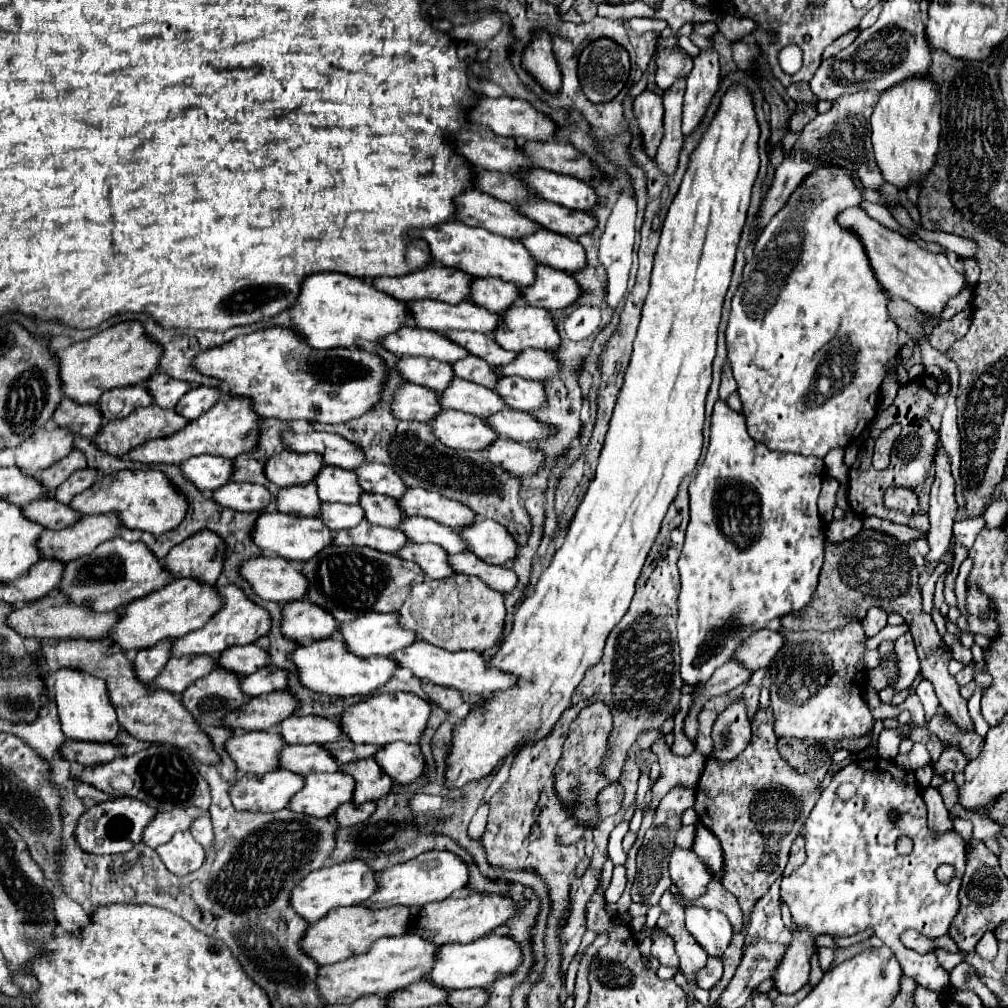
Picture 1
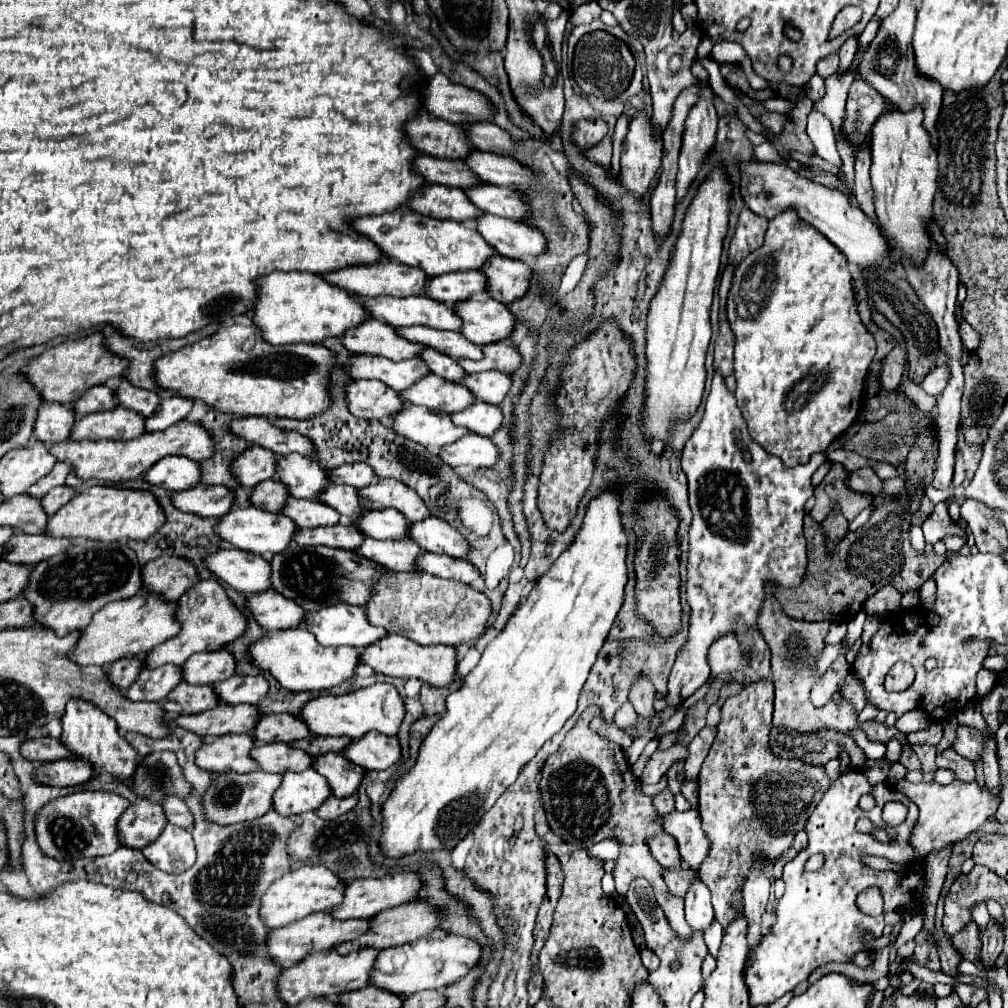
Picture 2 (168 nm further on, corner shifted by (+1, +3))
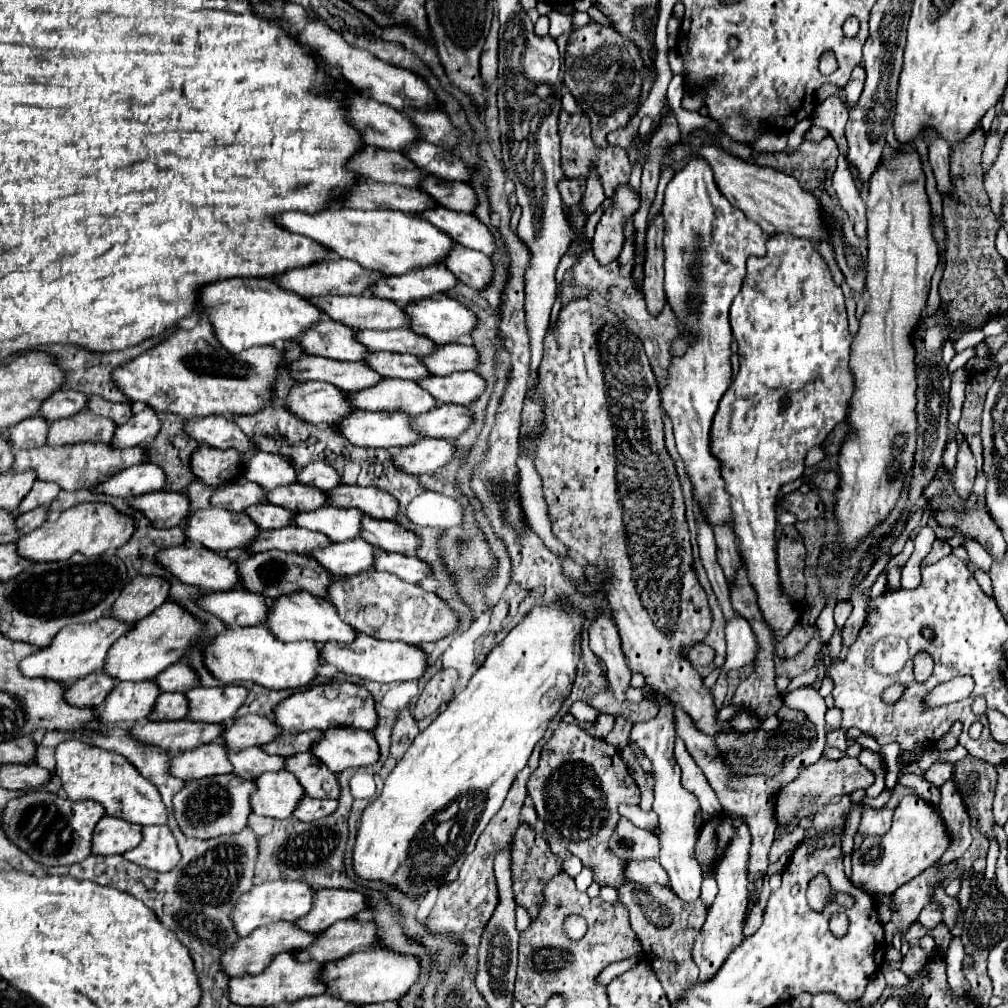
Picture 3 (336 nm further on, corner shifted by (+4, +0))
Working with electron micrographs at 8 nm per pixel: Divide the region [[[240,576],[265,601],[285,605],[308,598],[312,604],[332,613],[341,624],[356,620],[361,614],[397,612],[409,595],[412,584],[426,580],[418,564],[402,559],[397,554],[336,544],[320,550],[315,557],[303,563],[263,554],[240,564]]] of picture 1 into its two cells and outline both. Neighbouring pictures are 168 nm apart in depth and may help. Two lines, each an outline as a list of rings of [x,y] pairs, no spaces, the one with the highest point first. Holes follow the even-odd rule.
[[[329,545],[303,562],[301,572],[309,582],[308,601],[332,613],[341,624],[356,620],[361,614],[397,612],[409,595],[412,584],[426,580],[418,564],[397,554],[356,545]]]
[[[263,554],[240,564],[240,576],[260,598],[285,605],[307,599],[309,582],[301,566],[280,556]]]

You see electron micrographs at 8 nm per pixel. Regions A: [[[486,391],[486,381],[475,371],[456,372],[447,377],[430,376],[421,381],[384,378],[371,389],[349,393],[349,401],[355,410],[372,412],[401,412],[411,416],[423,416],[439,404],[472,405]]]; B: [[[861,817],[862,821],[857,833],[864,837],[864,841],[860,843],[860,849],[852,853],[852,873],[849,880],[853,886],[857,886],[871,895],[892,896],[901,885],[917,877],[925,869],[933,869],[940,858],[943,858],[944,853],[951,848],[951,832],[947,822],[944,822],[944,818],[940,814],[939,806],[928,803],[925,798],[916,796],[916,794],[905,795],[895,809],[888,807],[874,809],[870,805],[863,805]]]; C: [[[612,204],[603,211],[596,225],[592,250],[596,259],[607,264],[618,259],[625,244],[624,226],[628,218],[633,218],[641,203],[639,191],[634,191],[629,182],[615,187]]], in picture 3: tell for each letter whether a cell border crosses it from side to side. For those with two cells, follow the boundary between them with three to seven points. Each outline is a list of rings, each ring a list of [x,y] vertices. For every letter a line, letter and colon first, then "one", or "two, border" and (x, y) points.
A: two, border (417, 384), (428, 392), (439, 403)
B: two, border (895, 809), (891, 825), (886, 834), (882, 836), (869, 835), (864, 838)
C: one

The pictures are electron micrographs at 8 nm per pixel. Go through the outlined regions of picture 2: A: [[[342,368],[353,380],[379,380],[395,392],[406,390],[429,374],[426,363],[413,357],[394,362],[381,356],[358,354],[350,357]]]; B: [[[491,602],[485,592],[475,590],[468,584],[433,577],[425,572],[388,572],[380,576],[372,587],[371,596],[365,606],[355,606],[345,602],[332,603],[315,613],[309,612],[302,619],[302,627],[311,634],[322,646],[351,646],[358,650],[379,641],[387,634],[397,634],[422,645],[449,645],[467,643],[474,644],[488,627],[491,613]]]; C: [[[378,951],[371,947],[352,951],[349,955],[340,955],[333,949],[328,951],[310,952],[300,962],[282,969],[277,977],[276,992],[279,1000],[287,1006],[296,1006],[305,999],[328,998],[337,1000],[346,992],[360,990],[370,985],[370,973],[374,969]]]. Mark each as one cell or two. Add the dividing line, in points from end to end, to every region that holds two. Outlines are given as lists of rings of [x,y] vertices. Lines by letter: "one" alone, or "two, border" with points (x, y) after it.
A: one
B: two, border (364, 607), (366, 619), (373, 625), (380, 626), (387, 633)
C: one

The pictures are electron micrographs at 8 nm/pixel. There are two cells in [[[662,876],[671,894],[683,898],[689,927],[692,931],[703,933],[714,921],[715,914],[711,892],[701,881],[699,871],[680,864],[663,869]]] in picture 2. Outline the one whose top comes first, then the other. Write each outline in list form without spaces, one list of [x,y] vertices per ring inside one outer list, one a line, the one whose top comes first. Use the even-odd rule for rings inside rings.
[[[680,864],[671,869],[663,869],[662,876],[668,890],[674,896],[685,896],[687,889],[694,881],[695,870],[687,868],[687,866]]]
[[[695,870],[694,881],[682,898],[689,927],[692,931],[703,933],[714,921],[715,914],[711,892],[701,881],[698,870]]]

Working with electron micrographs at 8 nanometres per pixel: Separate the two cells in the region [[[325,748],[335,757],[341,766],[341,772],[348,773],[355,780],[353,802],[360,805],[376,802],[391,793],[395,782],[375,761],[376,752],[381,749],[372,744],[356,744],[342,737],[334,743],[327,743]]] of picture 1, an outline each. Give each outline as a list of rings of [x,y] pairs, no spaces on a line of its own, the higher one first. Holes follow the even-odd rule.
[[[344,736],[334,743],[327,743],[325,748],[328,748],[340,766],[344,764],[349,765],[355,761],[375,758],[376,752],[379,752],[381,749],[372,744],[356,744],[348,736]]]
[[[375,758],[341,765],[341,772],[348,773],[355,780],[353,802],[358,805],[384,798],[391,793],[392,784],[395,782],[377,765]]]

